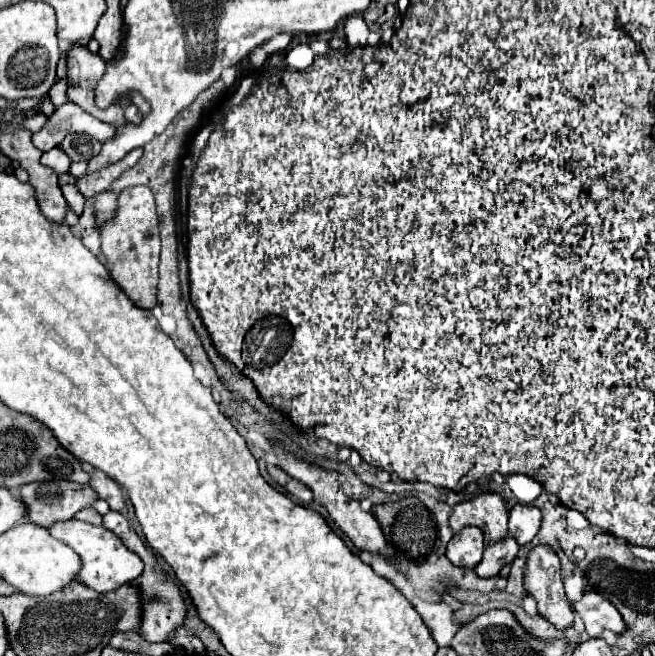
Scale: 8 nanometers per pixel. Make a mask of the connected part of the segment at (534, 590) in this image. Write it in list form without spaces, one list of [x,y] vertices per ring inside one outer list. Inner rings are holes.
[[[549,545],[535,547],[527,557],[525,589],[535,597],[539,615],[545,617],[559,631],[573,625],[573,609],[563,591],[563,577],[559,557]]]

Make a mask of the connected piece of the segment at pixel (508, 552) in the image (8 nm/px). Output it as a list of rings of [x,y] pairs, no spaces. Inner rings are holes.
[[[505,537],[503,541],[485,547],[483,559],[475,567],[475,573],[479,577],[495,577],[495,575],[499,575],[499,571],[507,563],[513,563],[513,559],[517,557],[517,551],[519,551],[519,545],[511,537]]]

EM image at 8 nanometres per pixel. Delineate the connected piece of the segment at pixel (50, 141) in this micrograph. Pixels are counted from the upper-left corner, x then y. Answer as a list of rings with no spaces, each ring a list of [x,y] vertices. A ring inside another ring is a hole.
[[[67,101],[59,107],[55,107],[55,113],[51,117],[47,117],[47,123],[43,125],[43,129],[39,129],[37,133],[31,135],[31,143],[39,151],[49,151],[49,149],[57,147],[67,133],[87,133],[87,135],[99,139],[101,143],[105,143],[107,139],[111,139],[115,135],[115,127],[95,119],[93,115],[85,113],[75,103]]]

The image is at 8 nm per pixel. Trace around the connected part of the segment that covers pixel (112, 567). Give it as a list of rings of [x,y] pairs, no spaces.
[[[69,519],[69,521],[53,523],[49,527],[49,533],[55,539],[67,543],[81,557],[83,567],[81,567],[81,571],[77,575],[77,581],[91,587],[91,589],[95,589],[95,591],[99,591],[99,593],[115,591],[117,587],[125,585],[127,581],[137,579],[143,573],[143,561],[139,559],[139,555],[129,551],[117,539],[117,535],[111,533],[109,529],[105,529],[105,527],[95,527],[95,525],[79,521],[79,519]]]

